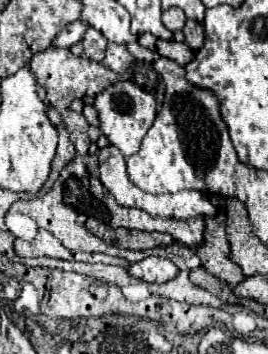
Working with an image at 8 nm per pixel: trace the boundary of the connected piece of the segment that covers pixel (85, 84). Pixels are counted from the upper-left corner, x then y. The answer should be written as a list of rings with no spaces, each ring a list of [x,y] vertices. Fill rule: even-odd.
[[[48,47],[42,53],[36,53],[30,59],[30,71],[36,77],[38,85],[42,85],[46,89],[46,97],[50,101],[50,105],[60,113],[62,123],[66,125],[68,133],[70,133],[70,141],[76,147],[78,155],[86,155],[88,153],[88,121],[84,119],[82,113],[74,113],[70,111],[70,103],[74,99],[82,99],[82,97],[94,97],[96,91],[102,91],[104,87],[108,87],[108,83],[116,83],[116,79],[122,79],[120,75],[116,75],[114,71],[106,69],[104,65],[88,59],[88,57],[78,57],[74,55],[70,49],[60,49],[60,47]]]

